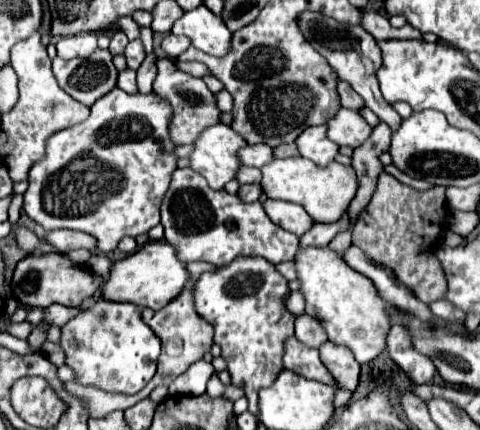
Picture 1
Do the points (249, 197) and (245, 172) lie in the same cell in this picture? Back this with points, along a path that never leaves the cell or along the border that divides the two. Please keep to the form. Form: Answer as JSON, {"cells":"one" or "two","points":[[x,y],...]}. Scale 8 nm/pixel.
{"cells":"two","points":[[241,186],[244,186],[245,184],[254,184],[261,182]]}

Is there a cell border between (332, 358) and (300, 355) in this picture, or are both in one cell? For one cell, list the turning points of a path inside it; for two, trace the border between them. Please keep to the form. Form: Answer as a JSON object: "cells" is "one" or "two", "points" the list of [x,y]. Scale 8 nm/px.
{"cells":"two","points":[[319,349],[319,356],[322,360],[322,363],[330,370],[331,376],[334,376],[334,379],[338,382],[339,388]]}

